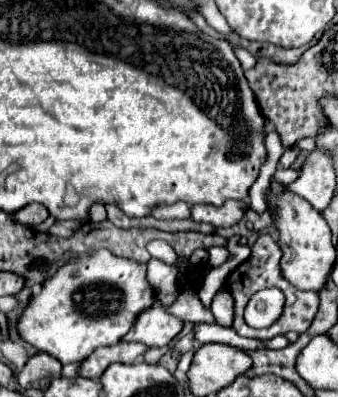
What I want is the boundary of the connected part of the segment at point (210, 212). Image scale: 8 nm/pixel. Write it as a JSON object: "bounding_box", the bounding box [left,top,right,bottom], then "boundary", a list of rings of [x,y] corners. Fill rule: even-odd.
{"bounding_box":[192,200,248,228],"boundary":[[[228,200],[220,208],[216,208],[216,206],[192,206],[192,220],[208,222],[208,224],[220,228],[220,226],[238,224],[246,212],[248,212],[246,202]]]}

